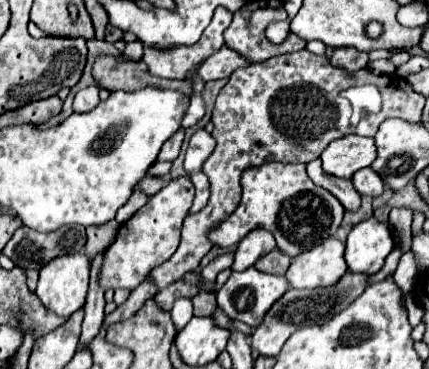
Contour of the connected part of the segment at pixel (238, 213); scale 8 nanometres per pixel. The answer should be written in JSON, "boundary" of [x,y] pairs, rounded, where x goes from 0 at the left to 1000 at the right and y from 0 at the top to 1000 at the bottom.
{"boundary":[[[620,439],[597,455],[564,466],[564,542],[555,564],[503,618],[490,623],[485,645],[503,667],[545,667],[583,623],[615,618],[639,634],[648,672],[676,699],[732,672],[755,645],[783,634],[802,564],[779,526],[741,509],[713,472],[713,444],[662,444],[662,439]]]}

